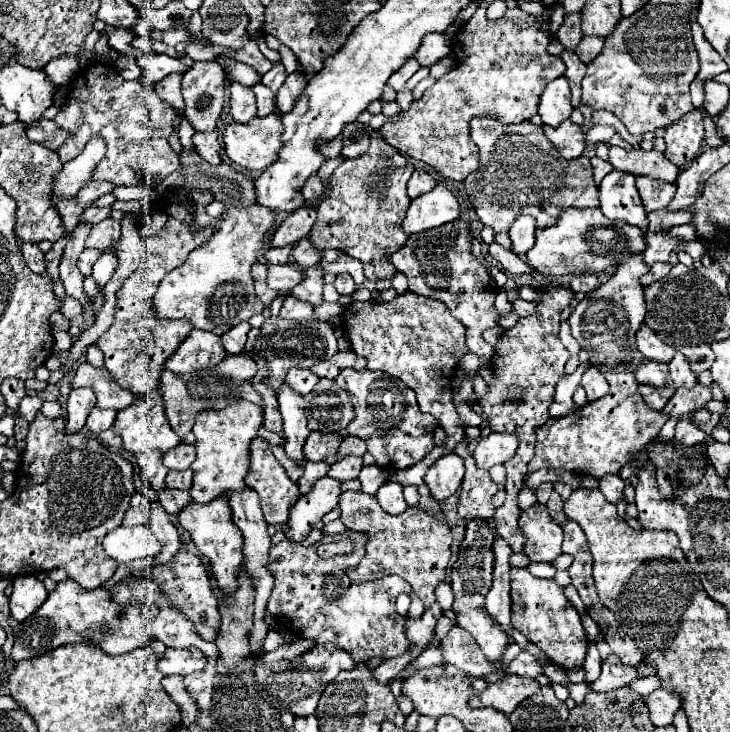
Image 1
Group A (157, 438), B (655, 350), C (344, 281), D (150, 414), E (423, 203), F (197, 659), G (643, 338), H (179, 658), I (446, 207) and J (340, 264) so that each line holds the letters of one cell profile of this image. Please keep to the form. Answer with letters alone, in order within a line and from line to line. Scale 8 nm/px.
A D
B G
C
E I
F H
J

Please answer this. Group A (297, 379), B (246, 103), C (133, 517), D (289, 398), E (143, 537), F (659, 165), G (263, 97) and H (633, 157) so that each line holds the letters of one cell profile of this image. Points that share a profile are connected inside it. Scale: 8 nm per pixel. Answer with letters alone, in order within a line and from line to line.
A
B
C
D
E
F H
G

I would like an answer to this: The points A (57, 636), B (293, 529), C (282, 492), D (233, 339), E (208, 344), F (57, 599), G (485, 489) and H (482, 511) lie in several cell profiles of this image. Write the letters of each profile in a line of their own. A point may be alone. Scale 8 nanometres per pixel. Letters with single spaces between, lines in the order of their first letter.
A F
B
C
D
E
G H

